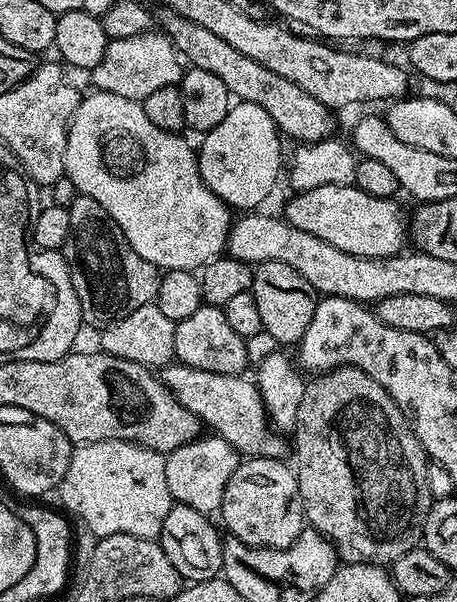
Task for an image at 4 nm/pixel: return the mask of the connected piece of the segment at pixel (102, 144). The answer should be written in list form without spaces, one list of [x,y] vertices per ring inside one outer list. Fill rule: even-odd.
[[[93,90],[92,95],[81,98],[68,126],[64,174],[74,181],[77,192],[94,197],[106,213],[122,229],[126,241],[146,261],[164,271],[195,272],[211,259],[225,254],[228,231],[234,222],[233,212],[202,181],[196,164],[197,152],[183,138],[183,134],[158,129],[150,117],[146,117],[143,102],[130,97],[118,97],[118,93]]]

